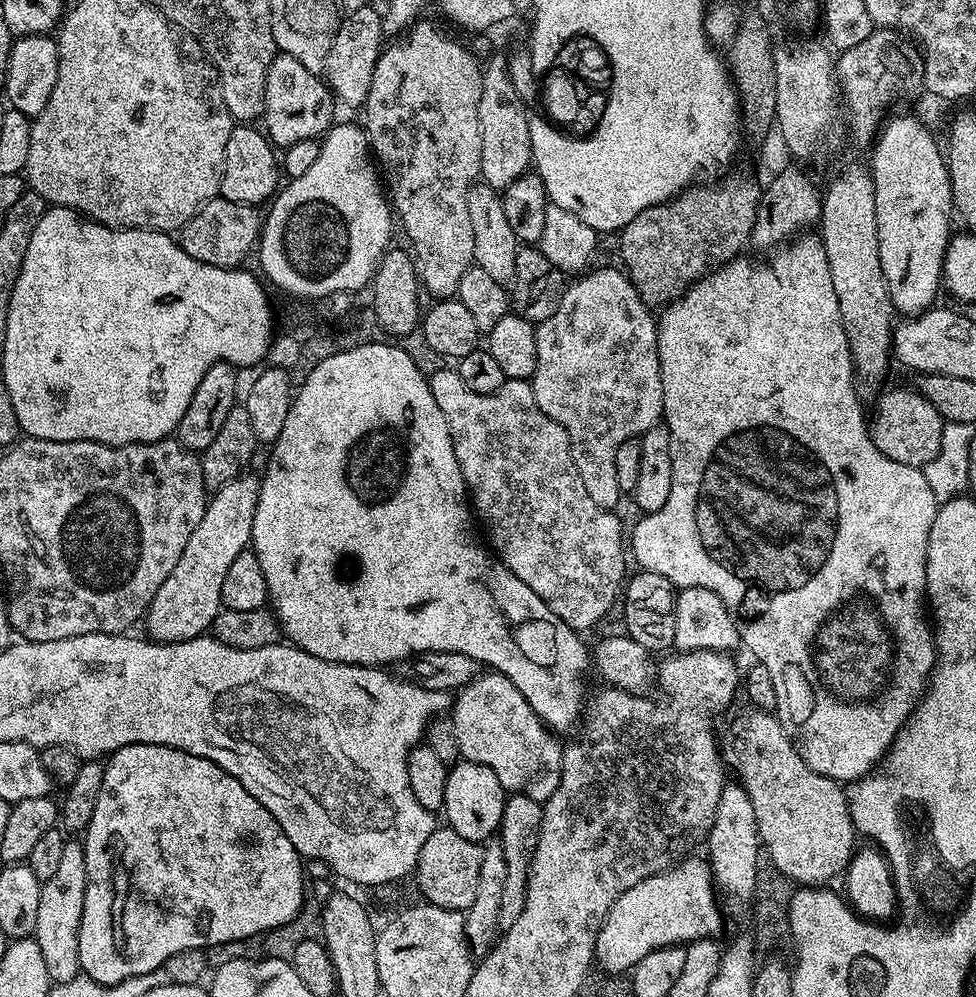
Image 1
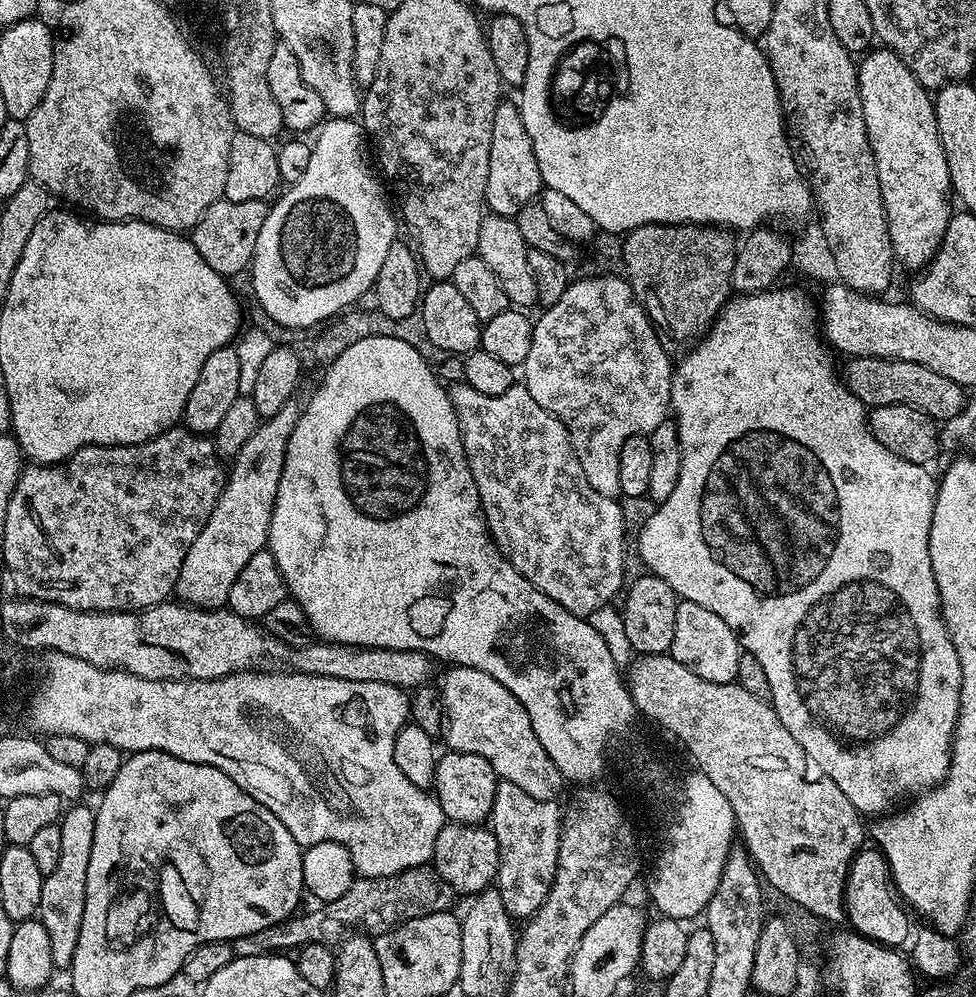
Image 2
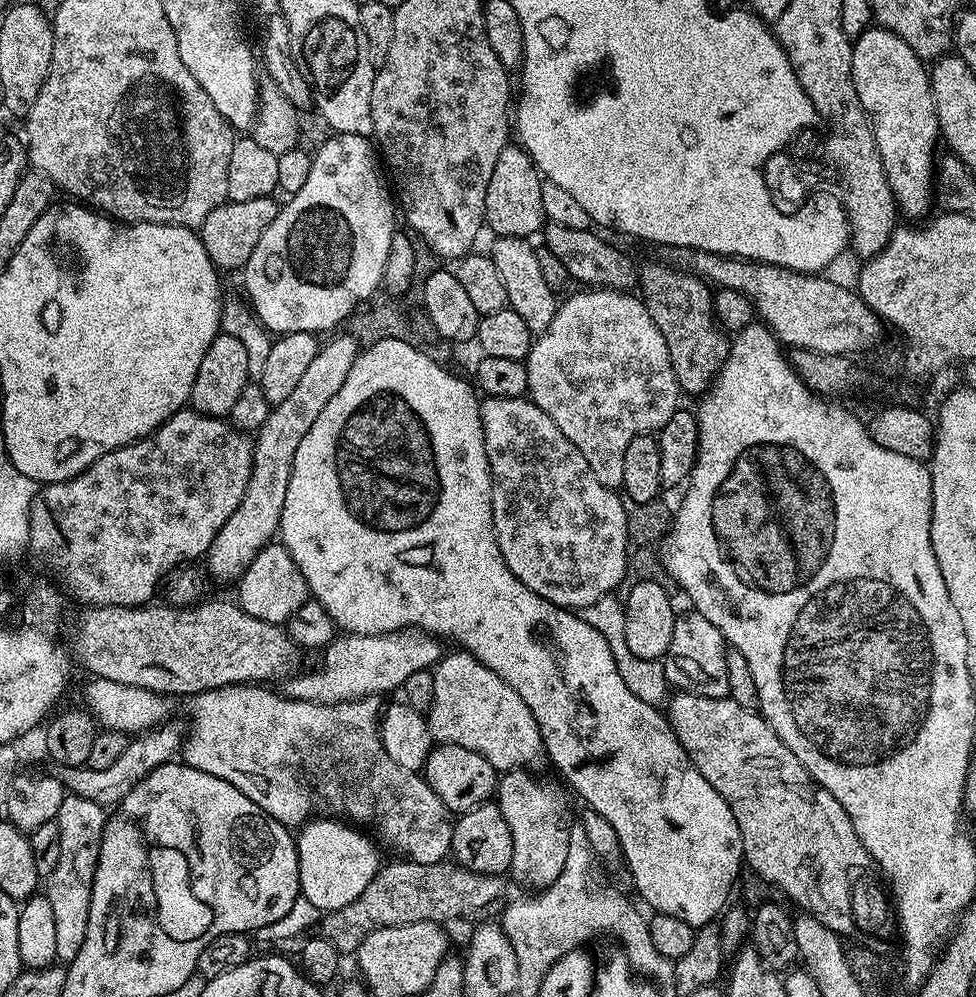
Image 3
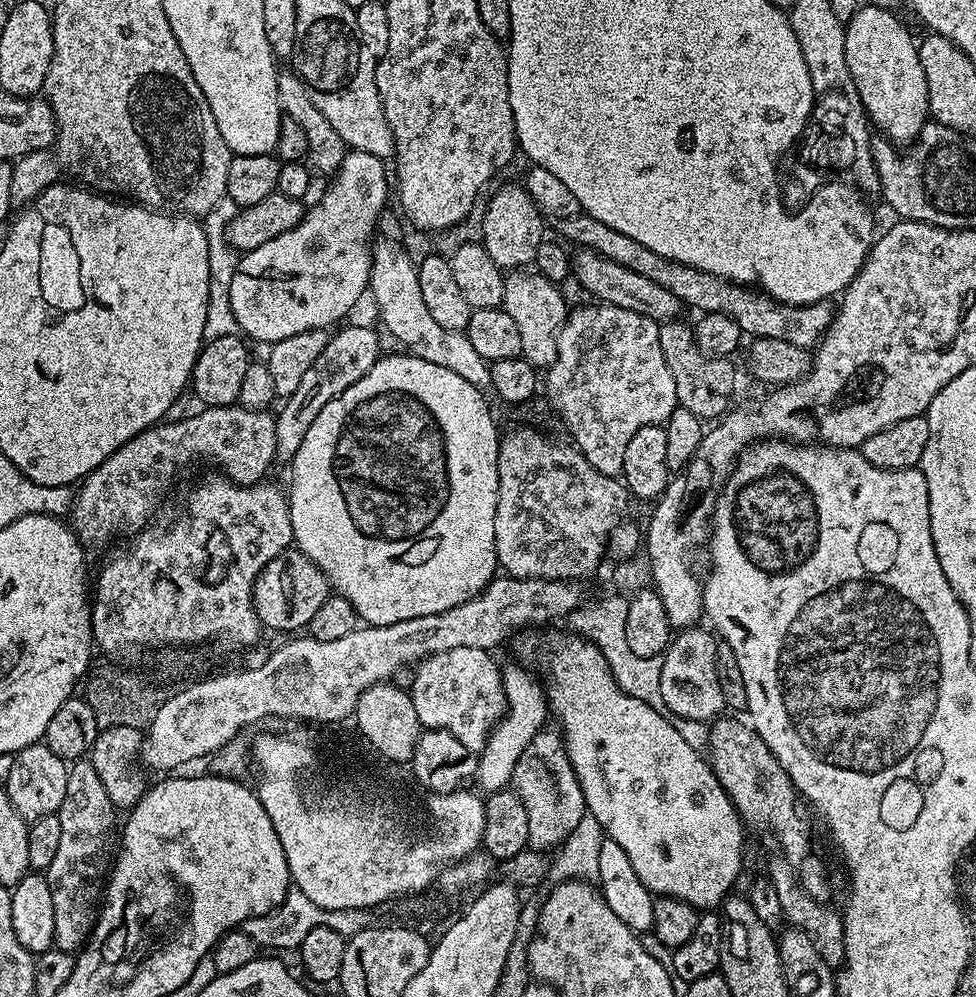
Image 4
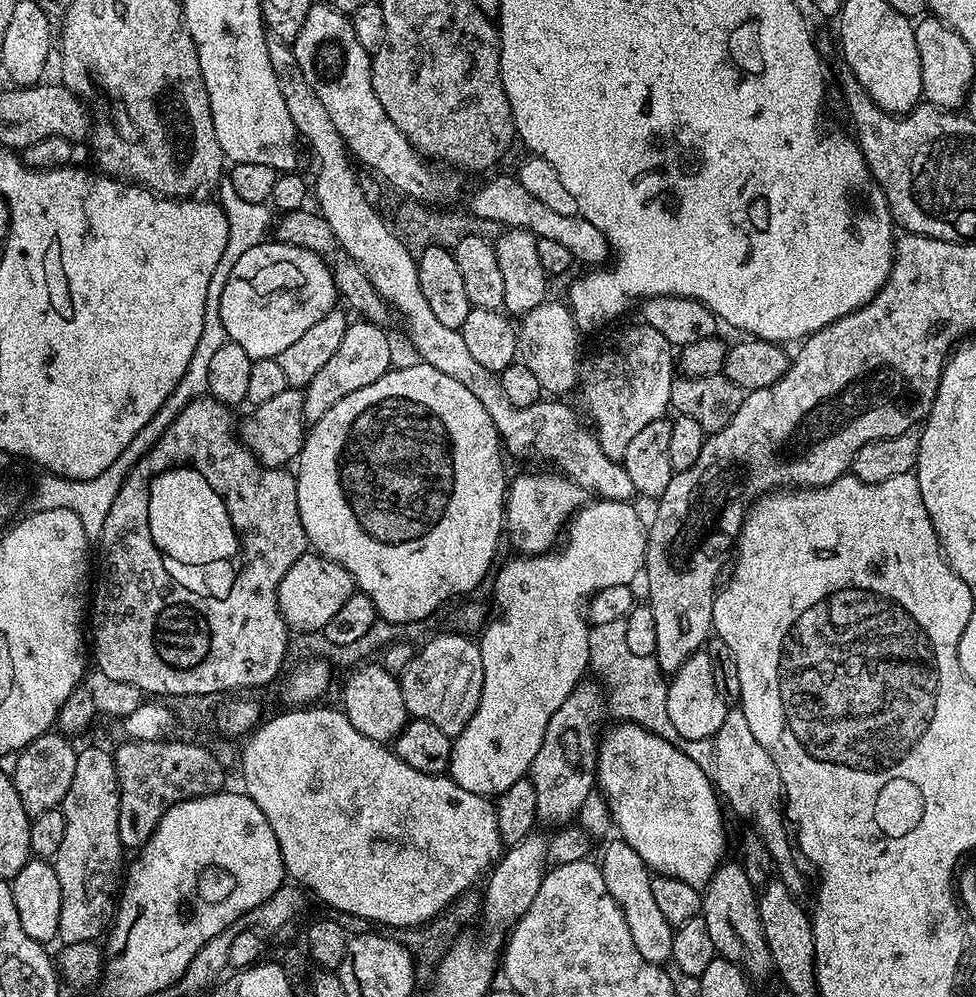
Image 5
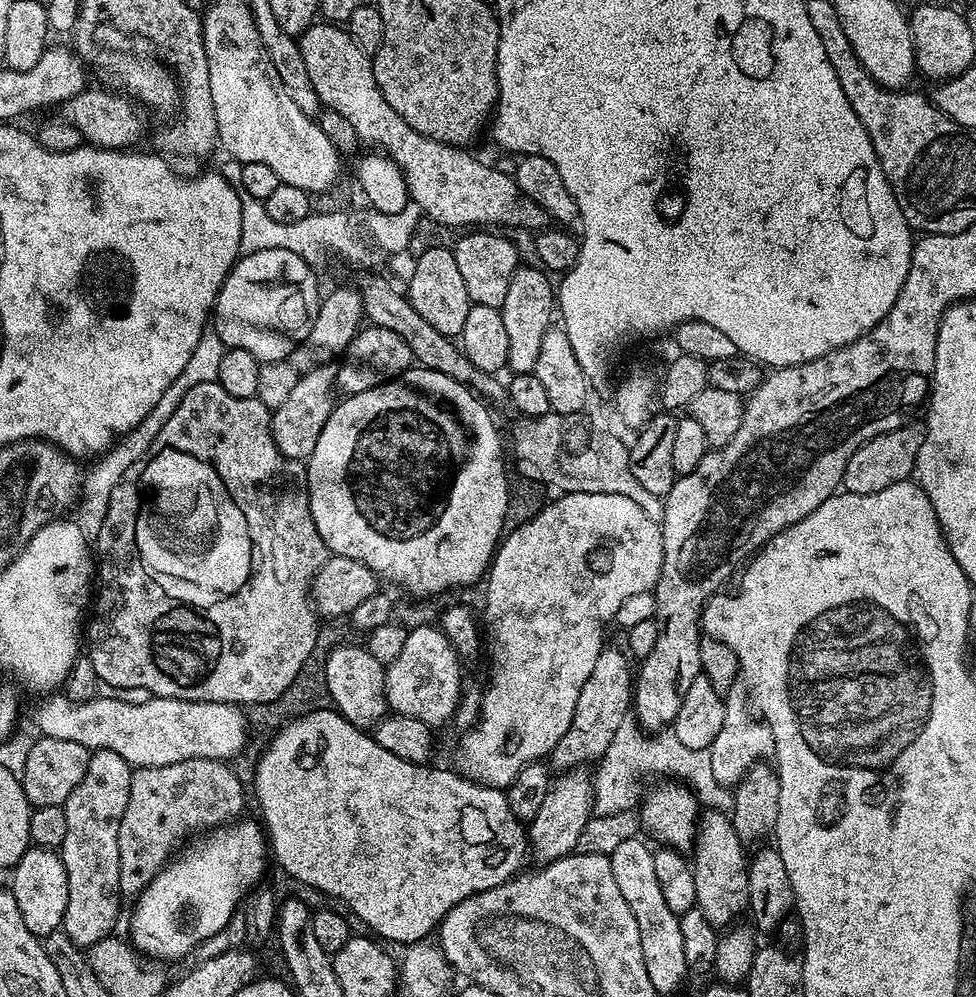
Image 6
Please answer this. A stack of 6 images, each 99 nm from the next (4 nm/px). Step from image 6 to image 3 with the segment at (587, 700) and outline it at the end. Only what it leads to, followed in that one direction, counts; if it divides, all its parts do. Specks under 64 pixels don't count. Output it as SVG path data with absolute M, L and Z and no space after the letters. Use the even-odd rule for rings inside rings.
M523 768L503 773L496 786L494 803L502 810L506 826L510 826L510 838L514 838L510 876L525 884L528 887L525 889L541 890L554 883L562 873L569 853L574 819L572 804L568 801L569 793L559 783L547 784L532 774Z

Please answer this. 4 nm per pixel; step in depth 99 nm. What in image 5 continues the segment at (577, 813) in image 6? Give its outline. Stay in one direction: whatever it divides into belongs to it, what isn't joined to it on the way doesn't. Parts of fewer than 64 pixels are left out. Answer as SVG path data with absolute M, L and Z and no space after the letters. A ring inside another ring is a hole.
M533 834L522 838L511 845L496 861L487 877L488 888L483 889L483 919L488 919L494 927L511 926L530 910L530 902L538 894L538 886L542 886L544 873L548 864L547 848L549 837Z

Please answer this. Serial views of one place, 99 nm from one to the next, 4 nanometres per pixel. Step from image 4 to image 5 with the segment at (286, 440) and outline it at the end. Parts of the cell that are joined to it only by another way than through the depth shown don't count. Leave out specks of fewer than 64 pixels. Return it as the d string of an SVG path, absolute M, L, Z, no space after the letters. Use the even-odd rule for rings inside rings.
M360 318L349 323L346 334L342 334L342 343L338 350L314 378L310 378L308 387L303 389L304 419L315 422L334 406L334 402L342 402L346 394L354 394L354 390L362 390L362 386L370 386L370 382L378 382L382 374L386 374L393 367L392 344L388 341L385 329L378 324L370 324Z

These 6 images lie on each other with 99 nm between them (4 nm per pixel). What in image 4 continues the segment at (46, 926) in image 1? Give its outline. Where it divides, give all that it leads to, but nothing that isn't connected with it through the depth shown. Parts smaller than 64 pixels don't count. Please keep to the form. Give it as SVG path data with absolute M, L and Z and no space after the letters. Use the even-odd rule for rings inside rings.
M81 758L69 767L66 798L58 813L62 822L58 854L54 862L50 862L46 873L50 895L54 898L54 945L62 951L79 953L92 937L96 920L100 917L106 881L112 870L114 853L118 848L118 820L116 824L116 808L112 805L112 796L113 793L102 782L102 778L98 778L98 770L94 770L91 759Z

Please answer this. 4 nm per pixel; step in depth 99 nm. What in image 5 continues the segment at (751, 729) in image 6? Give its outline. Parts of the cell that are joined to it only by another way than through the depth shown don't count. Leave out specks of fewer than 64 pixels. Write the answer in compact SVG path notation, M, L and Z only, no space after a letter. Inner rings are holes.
M739 710L728 711L722 726L711 741L710 775L723 803L727 807L729 804L742 819L752 820L751 827L760 835L762 842L766 842L766 850L770 850L778 879L792 892L803 893L804 872L800 869L801 861L794 851L794 840L785 816L784 783L782 774L778 774L778 766L774 766L774 758L770 758L762 742L754 738L754 733L750 731L750 722L746 722L744 713Z

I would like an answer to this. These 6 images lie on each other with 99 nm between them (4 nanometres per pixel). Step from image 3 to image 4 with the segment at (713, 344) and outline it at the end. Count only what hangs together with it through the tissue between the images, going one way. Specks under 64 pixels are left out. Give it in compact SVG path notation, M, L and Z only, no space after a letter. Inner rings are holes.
M681 322L660 324L660 345L666 366L670 366L670 375L674 378L676 403L690 410L690 414L700 417L704 422L715 422L729 411L736 392L736 368L727 356L708 356L698 346L695 331Z

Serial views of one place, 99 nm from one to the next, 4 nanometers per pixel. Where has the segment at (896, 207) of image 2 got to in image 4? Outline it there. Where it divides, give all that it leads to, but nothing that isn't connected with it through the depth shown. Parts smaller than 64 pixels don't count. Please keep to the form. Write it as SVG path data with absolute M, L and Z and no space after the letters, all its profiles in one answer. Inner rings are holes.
M868 4L857 7L854 18L850 18L850 22L844 29L846 66L850 66L850 78L854 78L856 93L860 95L860 101L868 114L871 127L881 137L891 140L893 144L907 146L918 138L924 125L929 123L930 113L926 74L922 70L920 49L917 41L915 39L912 41L907 26L895 16L896 14L893 9Z

